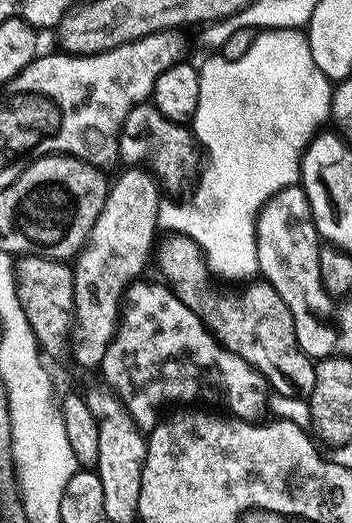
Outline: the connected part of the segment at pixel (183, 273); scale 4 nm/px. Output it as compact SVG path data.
M185 238L171 240L174 241L164 252L169 287L186 304L197 305L196 311L202 317L202 323L214 333L222 347L249 362L263 381L269 387L270 384L274 387L273 391L277 395L289 400L309 401L312 390L316 387L315 361L304 354L304 350L300 350L296 338L296 322L292 318L292 310L284 306L284 298L280 298L276 290L265 282L248 289L242 300L220 302L210 298L210 286L206 282L208 269L202 252Z

